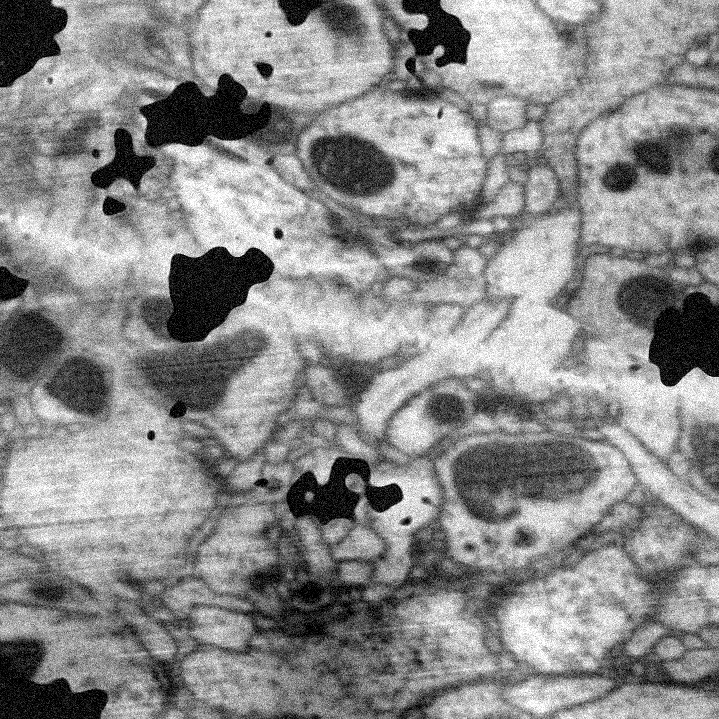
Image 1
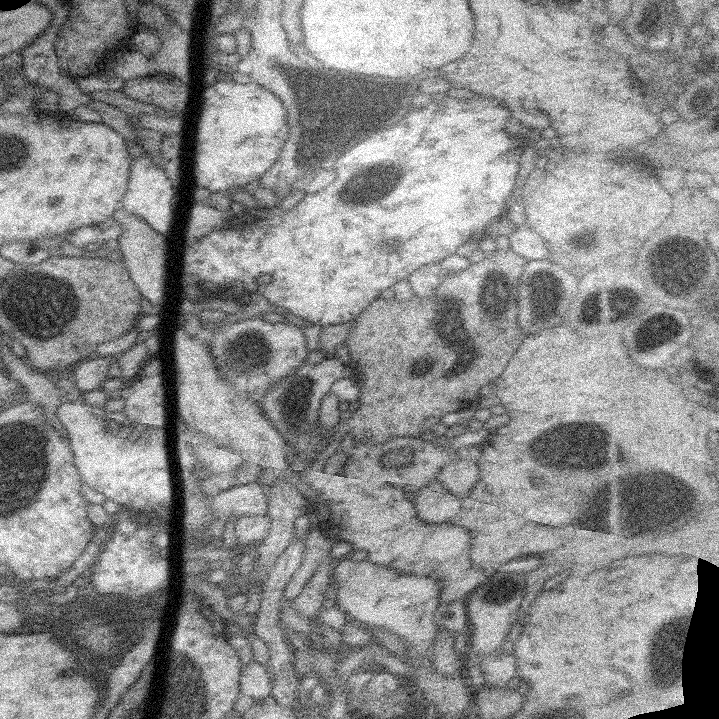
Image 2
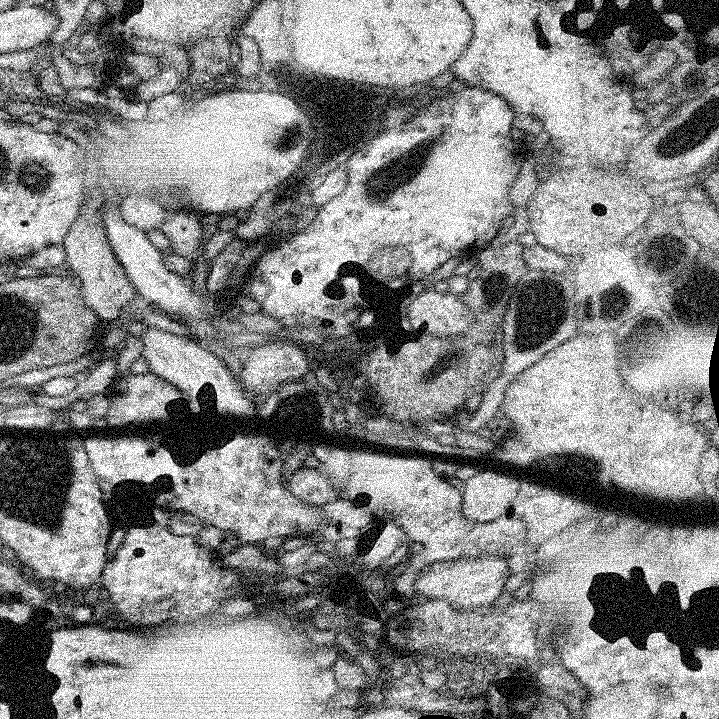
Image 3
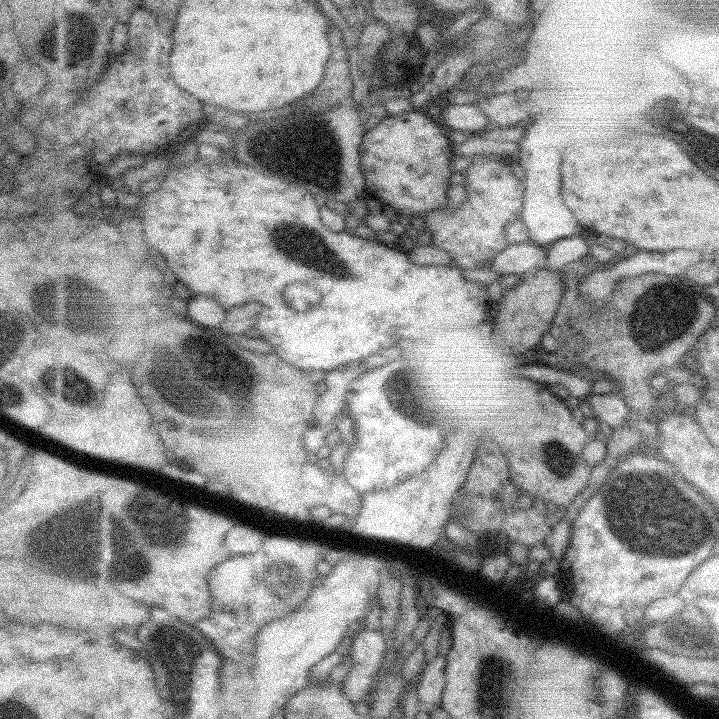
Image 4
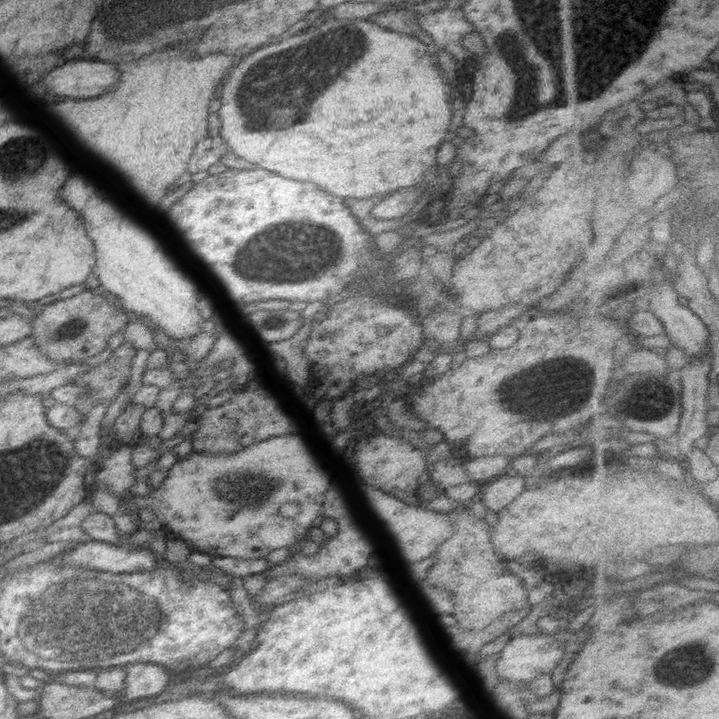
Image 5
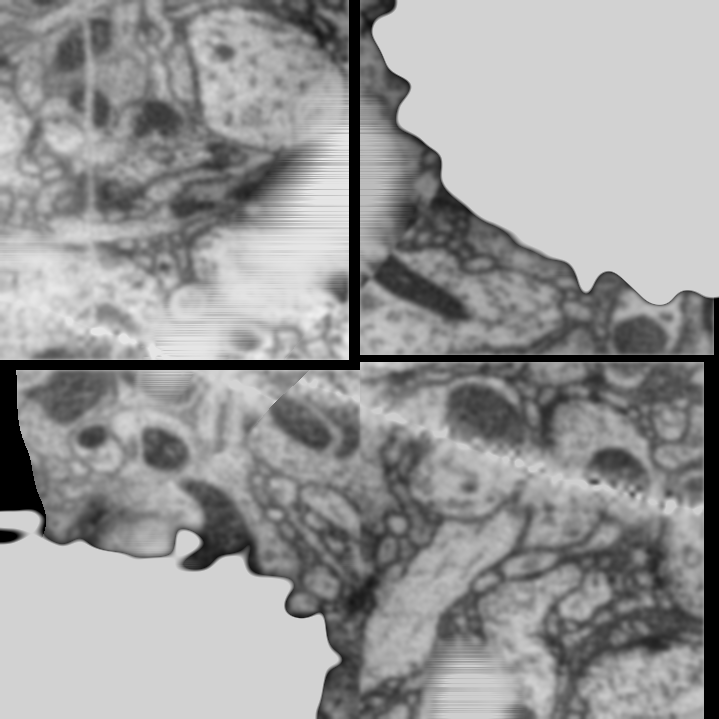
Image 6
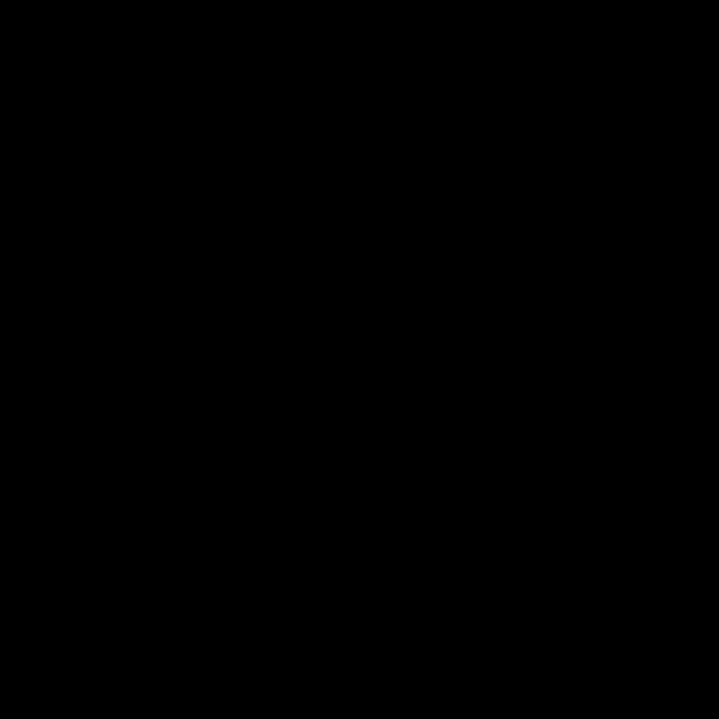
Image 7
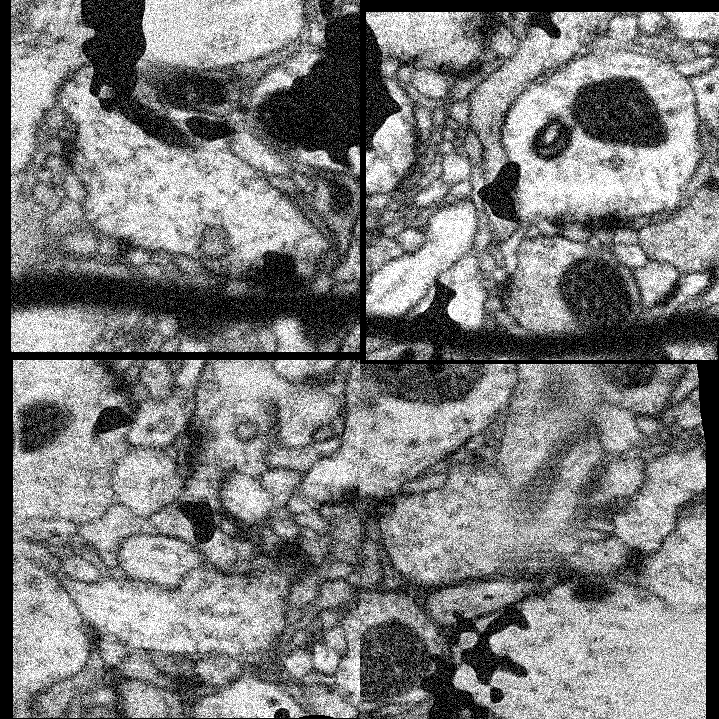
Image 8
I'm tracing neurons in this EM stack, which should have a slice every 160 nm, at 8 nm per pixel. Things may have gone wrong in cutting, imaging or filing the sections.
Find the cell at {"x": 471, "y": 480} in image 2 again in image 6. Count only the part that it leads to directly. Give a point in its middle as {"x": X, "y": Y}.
{"x": 319, "y": 579}

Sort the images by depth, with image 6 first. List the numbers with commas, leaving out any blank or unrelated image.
6, 4, 2, 3, 8, 1, 5

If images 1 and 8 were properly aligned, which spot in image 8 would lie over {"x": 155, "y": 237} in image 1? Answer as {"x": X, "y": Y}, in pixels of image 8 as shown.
{"x": 64, "y": 217}

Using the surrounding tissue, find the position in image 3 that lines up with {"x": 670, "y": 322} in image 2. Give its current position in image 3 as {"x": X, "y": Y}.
{"x": 660, "y": 327}

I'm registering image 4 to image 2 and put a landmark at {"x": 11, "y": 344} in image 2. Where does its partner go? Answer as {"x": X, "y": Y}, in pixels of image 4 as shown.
{"x": 683, "y": 362}

